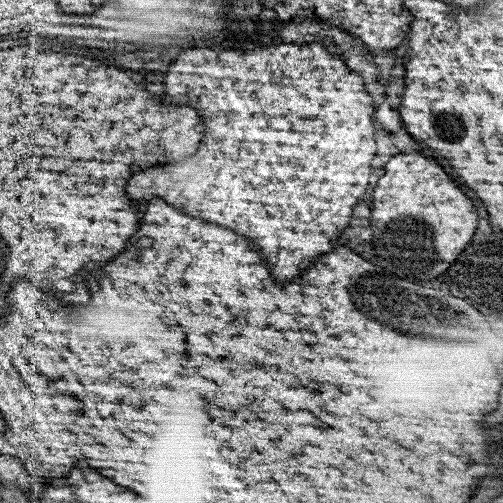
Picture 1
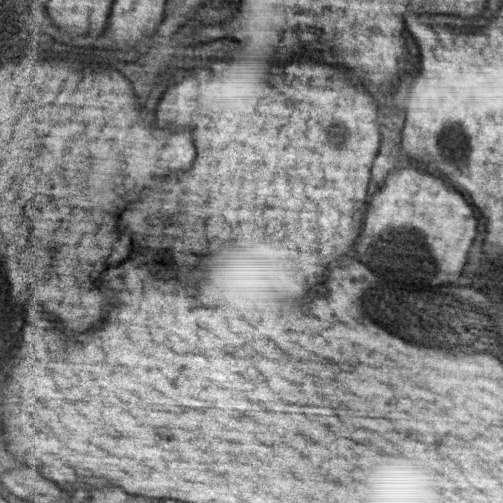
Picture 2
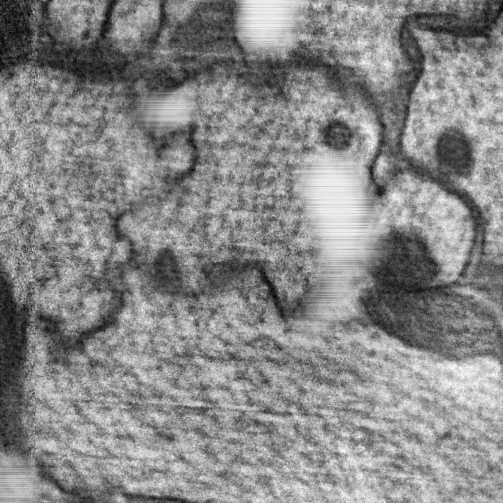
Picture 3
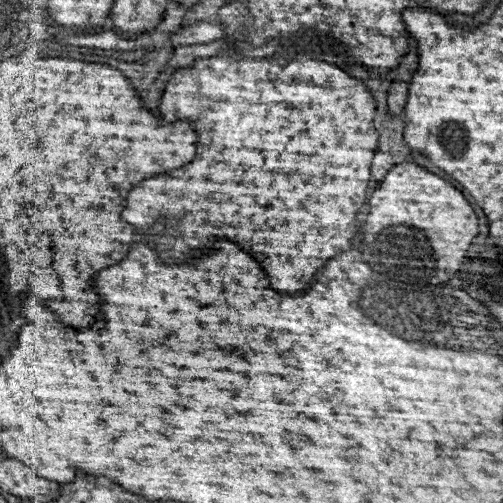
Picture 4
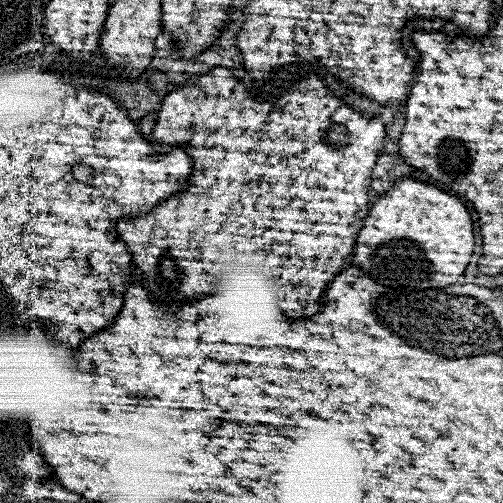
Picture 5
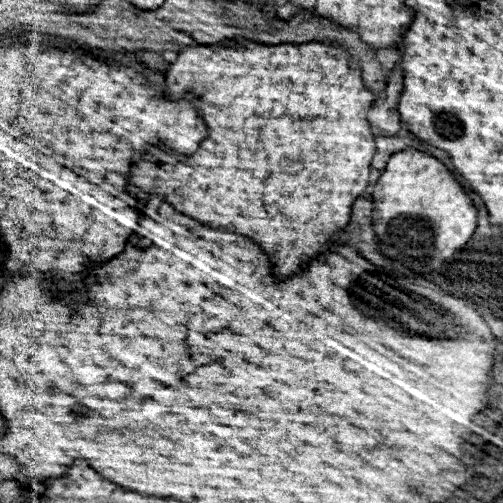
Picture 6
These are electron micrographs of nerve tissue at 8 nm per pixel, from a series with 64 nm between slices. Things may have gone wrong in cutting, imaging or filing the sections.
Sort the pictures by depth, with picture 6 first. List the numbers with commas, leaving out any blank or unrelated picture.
6, 1, 4, 2, 3, 5

